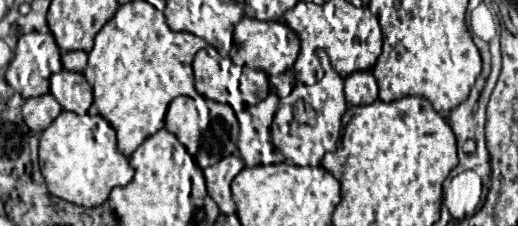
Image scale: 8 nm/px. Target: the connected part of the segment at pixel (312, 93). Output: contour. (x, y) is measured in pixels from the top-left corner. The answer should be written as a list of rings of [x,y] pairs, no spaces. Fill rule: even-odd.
[[[320,53],[320,63],[324,67],[324,77],[316,81],[312,87],[304,83],[296,83],[294,91],[280,99],[278,111],[276,111],[271,125],[272,144],[276,149],[286,155],[286,161],[300,165],[300,167],[318,167],[324,153],[334,151],[336,143],[342,133],[342,115],[346,111],[346,99],[344,99],[344,79],[332,69],[330,59],[326,53]],[[296,101],[306,101],[311,106],[307,114],[309,125],[301,125],[295,118]]]

